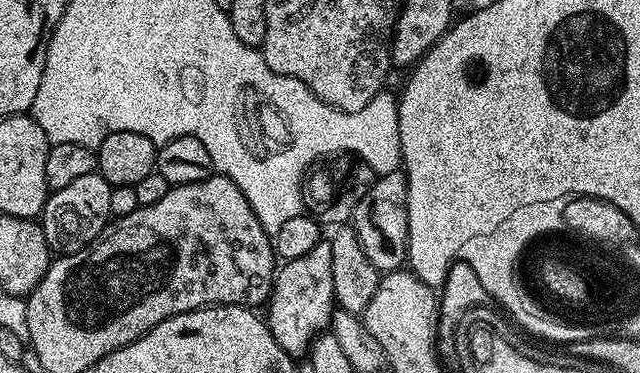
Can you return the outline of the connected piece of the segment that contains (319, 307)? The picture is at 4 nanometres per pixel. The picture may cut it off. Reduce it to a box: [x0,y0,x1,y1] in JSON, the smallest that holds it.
[268,241,336,357]

